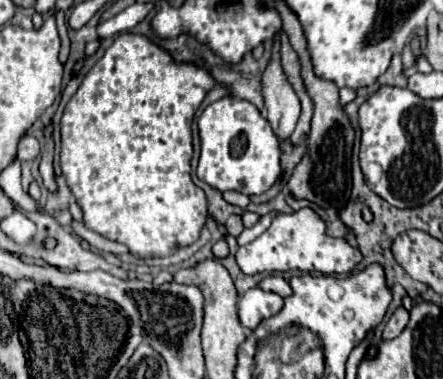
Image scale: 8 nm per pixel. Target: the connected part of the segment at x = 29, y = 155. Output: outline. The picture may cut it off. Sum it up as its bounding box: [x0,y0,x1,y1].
[17,136,41,162]

